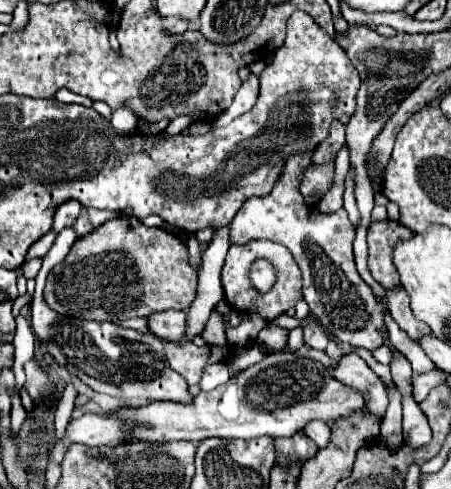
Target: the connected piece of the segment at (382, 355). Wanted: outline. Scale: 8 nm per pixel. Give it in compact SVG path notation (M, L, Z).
M382 345L382 347L378 347L376 351L372 351L372 355L374 355L380 363L384 363L384 365L390 365L396 353L400 353L400 351L398 351L398 349L394 349L394 347L388 347L388 345L386 345L386 347Z

